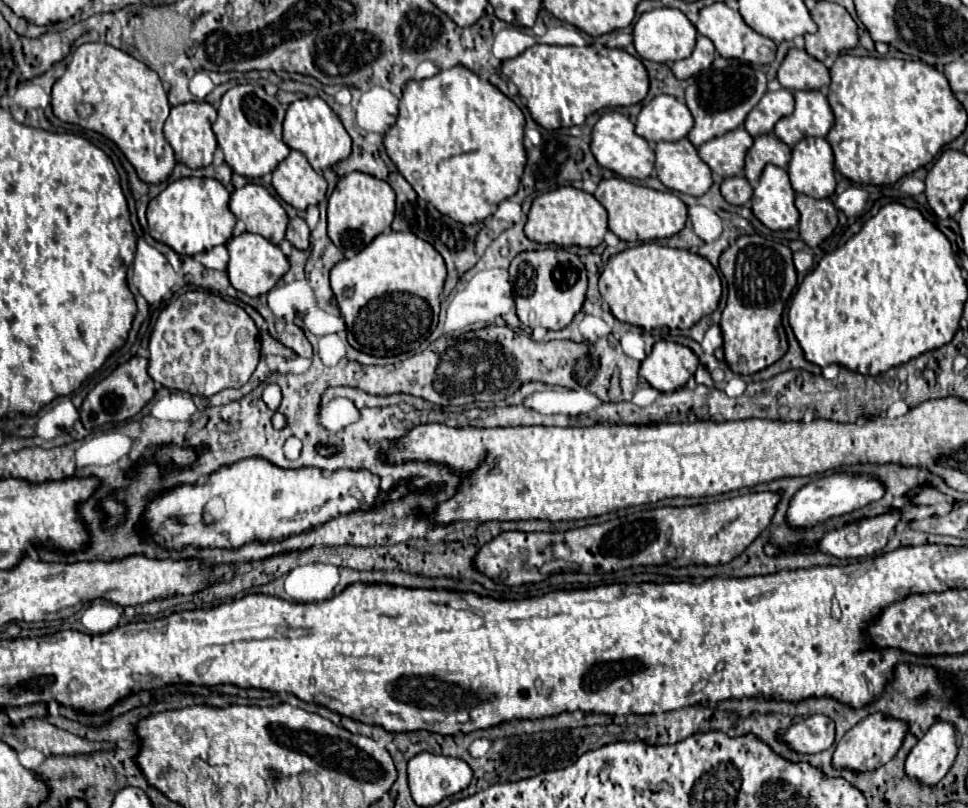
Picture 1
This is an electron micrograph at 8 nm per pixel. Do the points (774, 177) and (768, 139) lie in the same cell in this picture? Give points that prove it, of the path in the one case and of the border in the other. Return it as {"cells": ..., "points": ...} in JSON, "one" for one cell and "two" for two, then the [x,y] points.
{"cells":"two","points":[[753,187],[756,187],[759,184],[761,173],[768,164],[775,164],[777,167],[787,169]]}

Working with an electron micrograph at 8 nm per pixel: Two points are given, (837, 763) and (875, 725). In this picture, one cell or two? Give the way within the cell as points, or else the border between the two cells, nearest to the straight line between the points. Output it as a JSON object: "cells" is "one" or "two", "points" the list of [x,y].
{"cells":"one","points":[[855,740]]}

